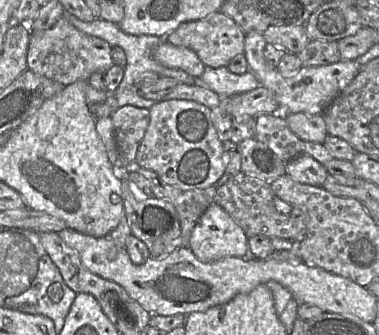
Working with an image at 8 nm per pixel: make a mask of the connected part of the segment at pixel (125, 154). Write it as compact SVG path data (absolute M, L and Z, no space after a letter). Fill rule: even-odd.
M123 106L112 115L117 152L122 167L133 163L149 124L149 109Z

